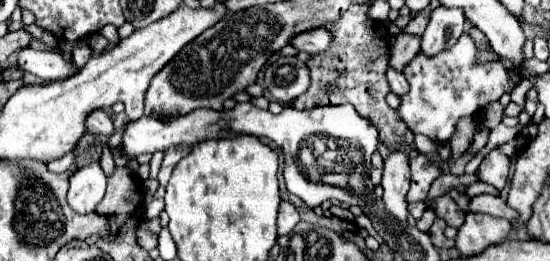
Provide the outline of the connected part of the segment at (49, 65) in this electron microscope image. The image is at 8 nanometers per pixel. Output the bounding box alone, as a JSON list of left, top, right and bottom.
[17,47,75,81]

